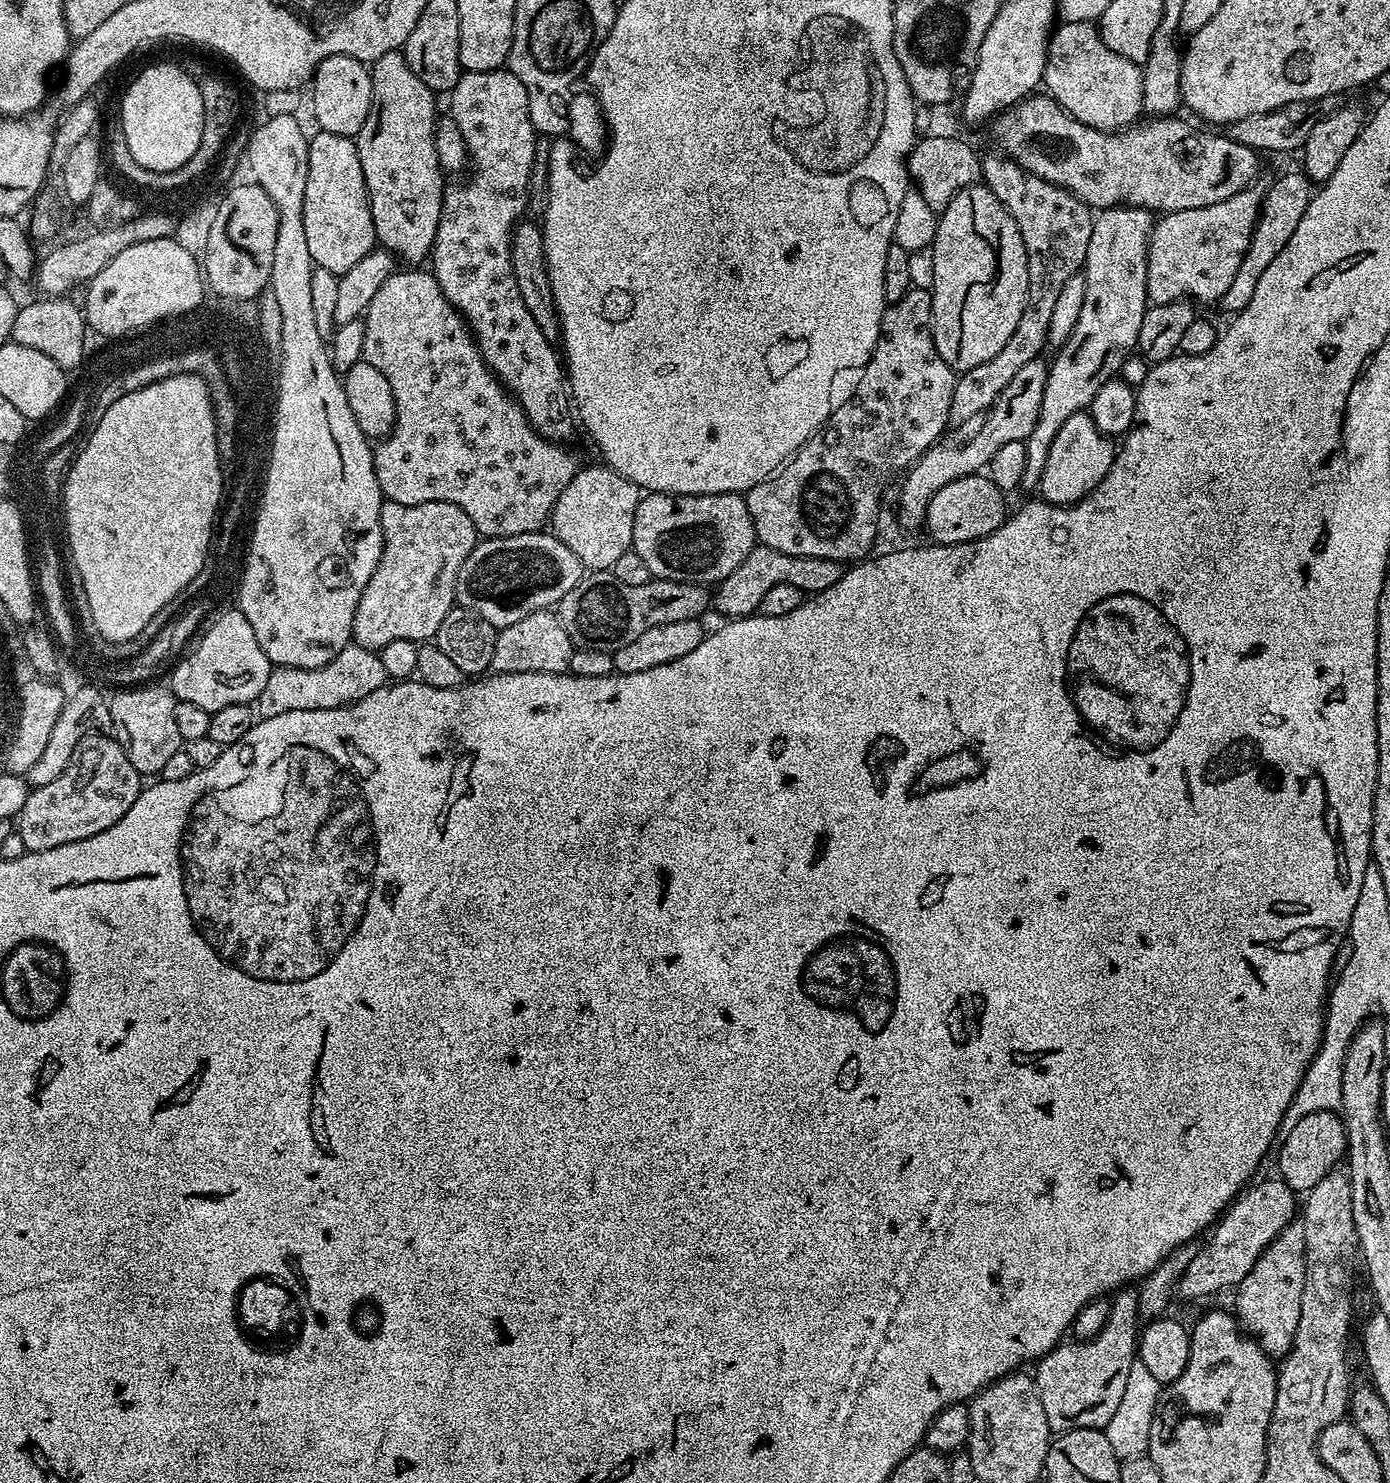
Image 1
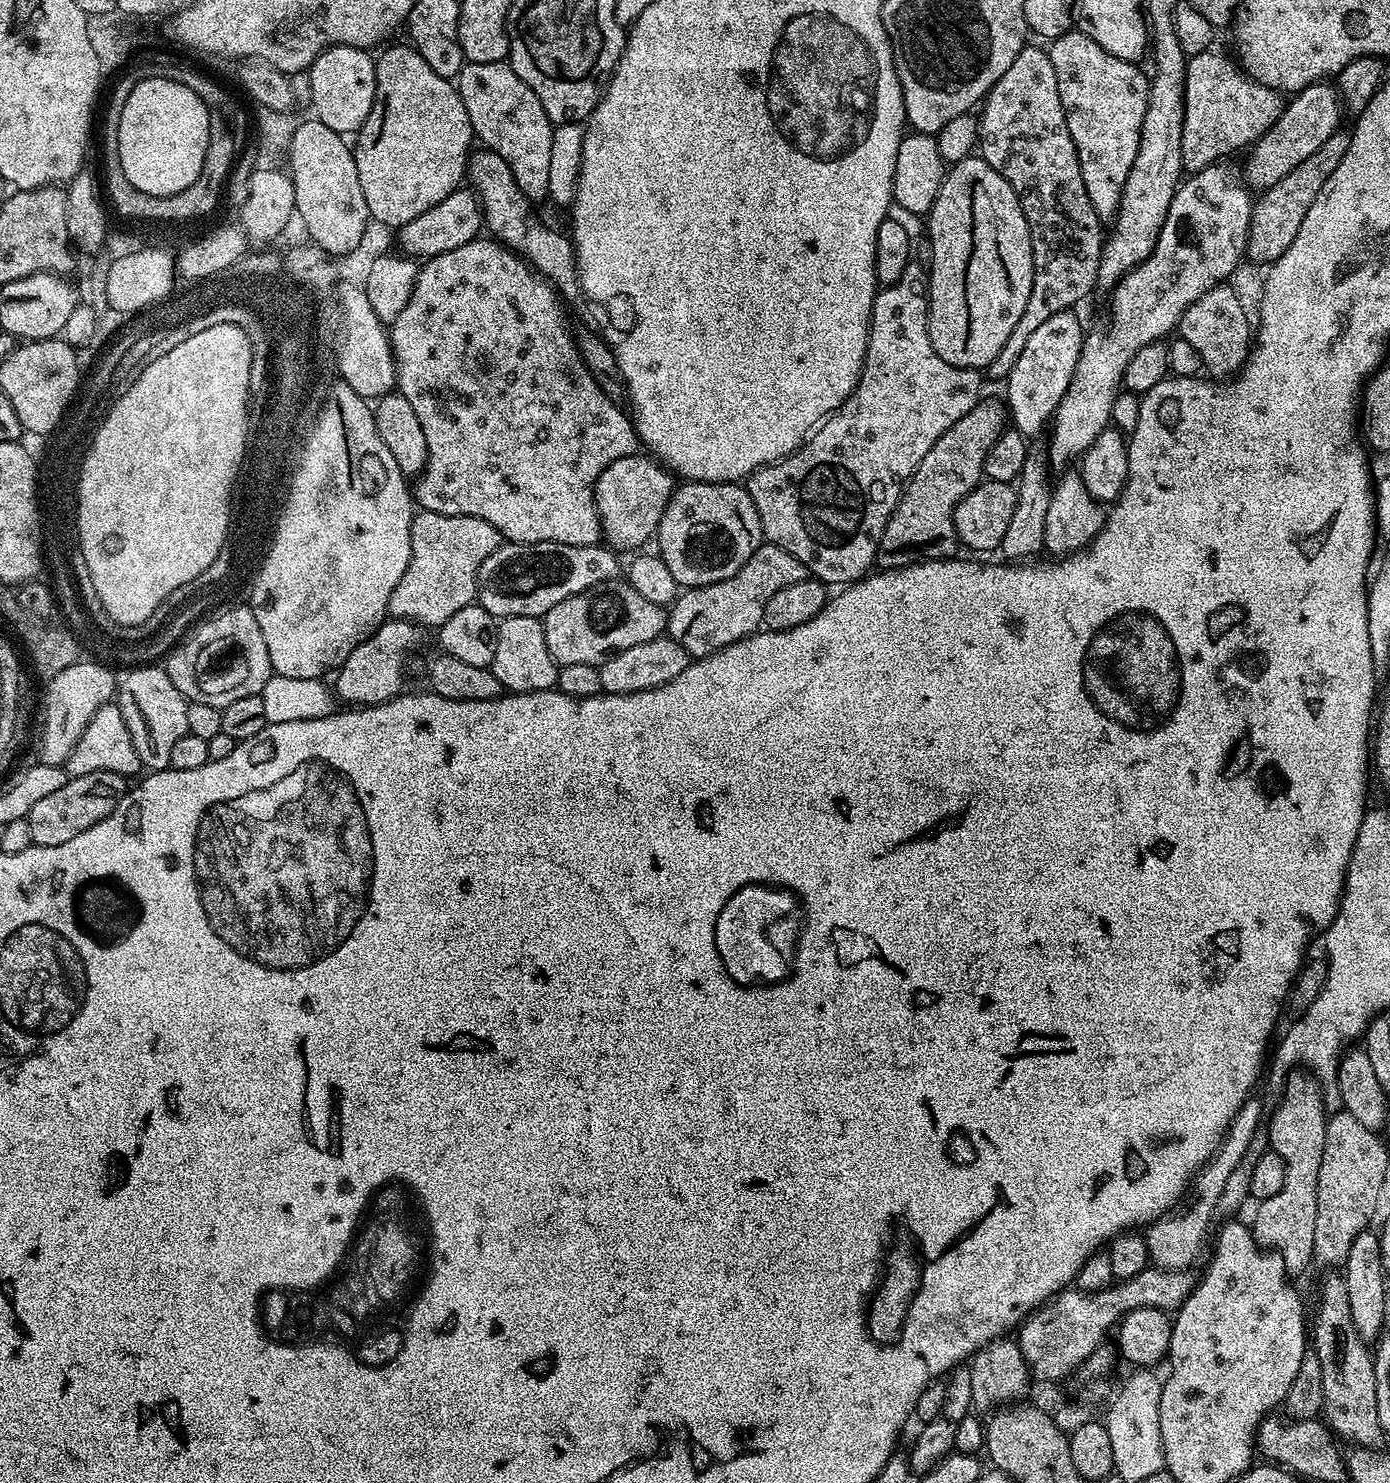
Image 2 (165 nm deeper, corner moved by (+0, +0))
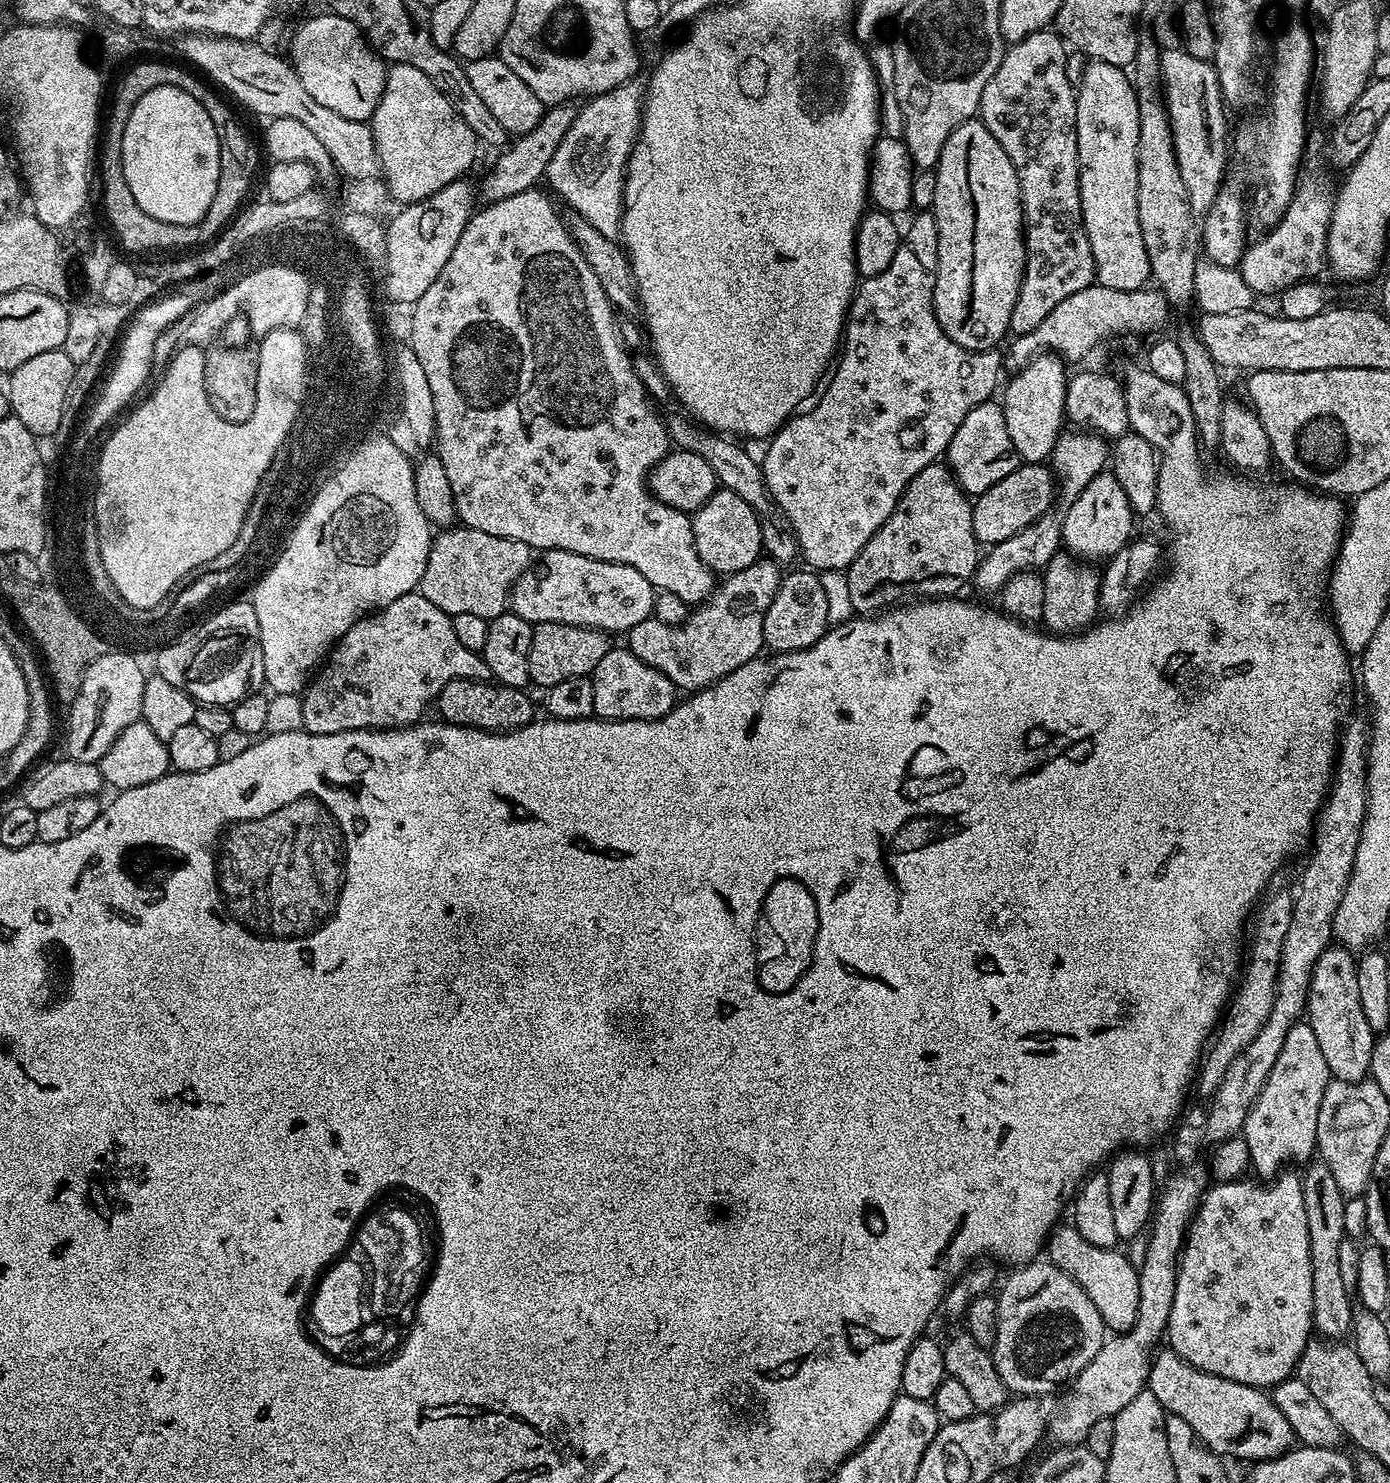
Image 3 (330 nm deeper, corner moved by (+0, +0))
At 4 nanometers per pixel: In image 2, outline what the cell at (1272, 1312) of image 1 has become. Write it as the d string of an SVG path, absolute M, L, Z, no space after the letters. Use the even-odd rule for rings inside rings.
M1293 1070L1288 1079L1284 1082L1284 1087L1282 1089L1282 1095L1284 1097L1280 1100L1280 1105L1272 1112L1272 1117L1267 1117L1266 1128L1268 1124L1268 1132L1266 1131L1266 1140L1270 1145L1271 1151L1277 1152L1281 1158L1282 1162L1285 1164L1285 1178L1283 1179L1282 1188L1278 1191L1278 1194L1274 1195L1272 1198L1266 1198L1265 1200L1259 1201L1255 1205L1256 1217L1250 1220L1250 1227L1252 1229L1252 1236L1255 1237L1257 1242L1259 1242L1260 1247L1265 1250L1271 1250L1277 1252L1282 1258L1282 1262L1286 1266L1286 1270L1290 1274L1296 1274L1296 1272L1304 1272L1308 1268L1308 1263L1311 1265L1314 1260L1314 1226L1318 1219L1318 1166L1322 1166L1322 1150L1326 1150L1326 1130L1328 1129L1328 1116L1326 1115L1326 1109L1324 1106L1324 1093L1322 1091L1322 1086L1318 1080L1312 1074L1306 1070Z

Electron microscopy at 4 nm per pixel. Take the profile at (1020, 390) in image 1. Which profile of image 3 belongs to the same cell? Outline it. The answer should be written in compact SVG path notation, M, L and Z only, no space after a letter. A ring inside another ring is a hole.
M943 463L926 466L906 486L898 506L846 569L856 614L879 614L917 598L952 598L976 575L982 548L974 534L973 501Z

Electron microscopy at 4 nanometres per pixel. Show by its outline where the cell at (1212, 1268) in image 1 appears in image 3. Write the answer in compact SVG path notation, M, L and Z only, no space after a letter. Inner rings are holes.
M1029 1262L1009 1271L1012 1273L1008 1281L999 1285L1000 1292L998 1288L996 1296L996 1337L990 1349L992 1361L1009 1393L1017 1397L1046 1396L1055 1393L1059 1384L1067 1385L1075 1380L1078 1373L1090 1366L1090 1358L1102 1350L1106 1339L1102 1314L1098 1314L1086 1290L1082 1290L1082 1286L1058 1266L1050 1262L1040 1263Z

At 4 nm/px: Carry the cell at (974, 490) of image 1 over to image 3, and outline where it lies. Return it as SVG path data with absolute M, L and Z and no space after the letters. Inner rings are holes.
M1021 463L1002 482L994 482L990 490L975 497L972 505L974 534L981 545L991 546L1014 538L1018 530L1030 526L1039 516L1046 514L1054 499L1054 481L1052 470L1047 463Z

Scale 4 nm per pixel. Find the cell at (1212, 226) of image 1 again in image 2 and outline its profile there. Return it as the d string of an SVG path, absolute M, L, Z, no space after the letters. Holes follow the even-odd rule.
M1222 283L1202 294L1202 298L1198 298L1198 302L1194 302L1182 314L1178 325L1179 339L1190 342L1190 346L1198 350L1203 371L1209 377L1231 378L1247 364L1254 328L1248 325L1248 316L1244 311L1246 305L1243 301L1227 283Z

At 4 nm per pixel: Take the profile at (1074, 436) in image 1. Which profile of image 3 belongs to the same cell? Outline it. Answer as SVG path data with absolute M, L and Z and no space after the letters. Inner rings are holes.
M1067 551L1055 552L1048 564L1043 565L1044 614L1042 624L1053 634L1075 634L1097 619L1100 607L1101 573L1092 569L1091 563L1077 558Z

